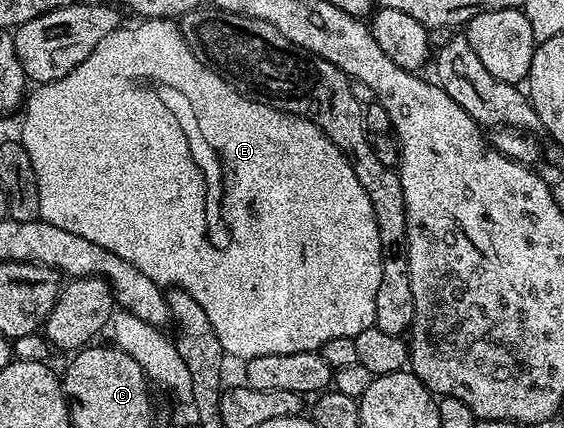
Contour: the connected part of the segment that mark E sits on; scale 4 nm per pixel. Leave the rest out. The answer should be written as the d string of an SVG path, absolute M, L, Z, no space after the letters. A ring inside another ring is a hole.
M141 20L133 23L137 24L131 25L130 28L122 26L111 30L111 34L107 34L107 38L102 38L99 41L99 46L95 46L95 50L91 50L91 54L87 54L87 58L83 58L83 62L79 62L79 66L75 66L75 70L71 70L71 74L67 74L50 84L36 85L24 105L25 121L21 124L19 142L27 150L27 154L31 158L31 166L35 170L35 178L39 186L40 219L46 220L51 226L59 226L59 230L68 230L70 234L79 234L79 238L87 238L87 242L95 242L98 246L103 246L103 250L111 250L111 254L119 254L119 258L131 262L131 266L137 266L139 270L147 274L148 278L153 279L157 285L182 288L187 294L191 294L191 297L195 298L195 301L199 302L200 306L205 310L219 342L222 344L224 351L229 354L231 352L245 352L244 354L280 352L281 354L291 354L293 352L293 332L301 332L301 352L309 352L309 340L322 340L325 343L325 332L341 332L343 337L354 338L361 333L362 328L374 327L375 294L379 294L381 262L383 259L381 243L379 242L379 230L375 222L375 210L371 210L371 198L357 196L359 178L349 180L349 167L344 154L340 152L337 156L333 156L333 151L337 148L334 145L331 145L330 148L325 148L325 143L329 140L326 136L321 140L317 140L317 136L321 132L318 128L313 132L309 132L309 127L313 124L310 120L303 121L303 126L301 126L299 132L297 132L297 124L285 124L285 122L283 122L283 132L261 132L261 116L269 116L269 105L260 102L250 102L246 96L236 95L229 83L219 74L211 71L203 61L195 58L195 54L190 50L183 38L180 27L174 21Z

